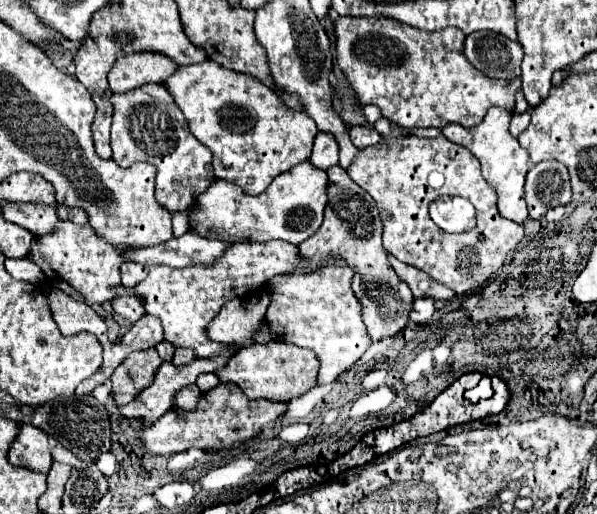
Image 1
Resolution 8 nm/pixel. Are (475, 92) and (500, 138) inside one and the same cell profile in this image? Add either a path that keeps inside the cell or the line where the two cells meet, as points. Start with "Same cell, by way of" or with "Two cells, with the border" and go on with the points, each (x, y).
Two cells, with the border (442, 129), (448, 124), (457, 124), (464, 128), (476, 127), (486, 117), (488, 110), (494, 106), (512, 111)

